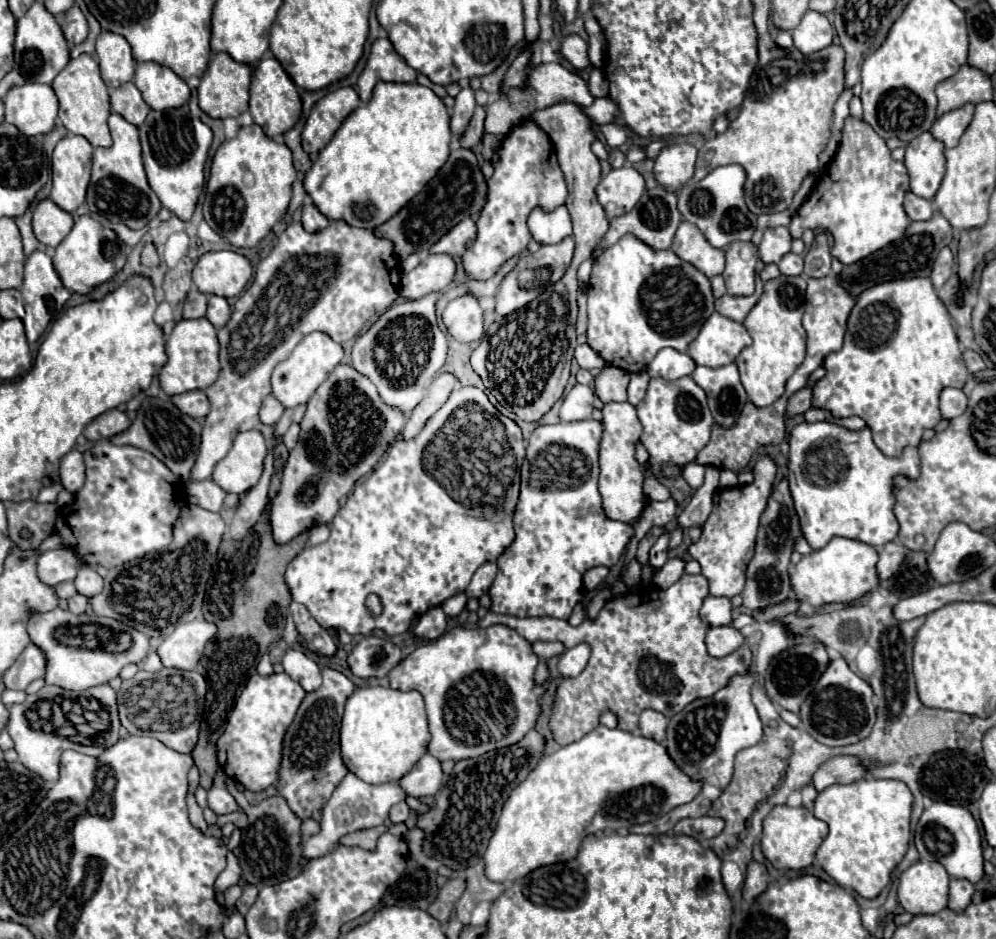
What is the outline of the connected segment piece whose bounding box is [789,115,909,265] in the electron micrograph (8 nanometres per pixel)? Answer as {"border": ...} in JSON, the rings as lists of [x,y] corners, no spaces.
{"border":[[[849,115],[841,129],[841,143],[835,157],[819,173],[811,195],[807,195],[793,215],[789,231],[793,239],[801,239],[807,229],[827,229],[835,239],[831,255],[843,265],[853,265],[903,235],[903,229],[909,225],[909,217],[903,211],[907,191],[909,177],[905,165],[891,157],[885,141],[871,125]]]}

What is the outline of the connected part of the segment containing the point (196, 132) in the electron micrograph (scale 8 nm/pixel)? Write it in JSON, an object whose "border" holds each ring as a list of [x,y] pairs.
{"border":[[[185,105],[179,109],[151,111],[145,123],[139,127],[139,137],[143,147],[143,165],[151,189],[161,199],[163,207],[175,213],[181,221],[189,221],[205,185],[205,161],[213,139],[211,129],[201,123],[201,119],[193,117]]]}

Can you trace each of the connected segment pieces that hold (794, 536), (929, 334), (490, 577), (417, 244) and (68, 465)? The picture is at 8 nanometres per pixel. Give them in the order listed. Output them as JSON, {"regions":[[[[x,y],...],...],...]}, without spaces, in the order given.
{"regions":[[[[779,481],[769,497],[769,505],[765,513],[761,515],[761,525],[759,525],[759,537],[755,543],[755,555],[747,565],[747,581],[745,589],[741,593],[743,605],[747,609],[763,609],[775,603],[785,601],[791,591],[789,591],[789,557],[793,553],[795,541],[801,537],[801,523],[799,515],[793,505],[793,497],[789,491],[787,481]]],[[[929,277],[895,279],[865,289],[847,321],[843,347],[825,357],[827,377],[813,387],[813,407],[827,409],[833,417],[861,417],[873,431],[875,445],[889,457],[897,457],[903,447],[921,443],[923,431],[933,429],[941,421],[939,395],[945,387],[961,389],[969,377],[959,341],[947,317],[945,305],[939,301]]],[[[485,563],[485,565],[481,565],[481,567],[475,571],[469,587],[465,589],[465,595],[467,595],[467,597],[475,597],[475,599],[479,599],[481,595],[485,595],[485,593],[489,591],[489,587],[493,585],[495,575],[497,575],[497,565],[495,565],[495,563]]],[[[463,147],[453,149],[447,163],[437,171],[437,175],[427,183],[427,187],[419,195],[415,195],[391,221],[379,225],[375,229],[375,235],[391,239],[395,243],[395,253],[399,253],[401,259],[411,253],[425,253],[463,217],[473,215],[473,211],[477,211],[479,215],[479,209],[483,209],[485,205],[485,193],[487,185],[473,151]]],[[[73,449],[61,461],[61,483],[67,491],[77,493],[83,489],[85,483],[85,461],[83,453]]]]}

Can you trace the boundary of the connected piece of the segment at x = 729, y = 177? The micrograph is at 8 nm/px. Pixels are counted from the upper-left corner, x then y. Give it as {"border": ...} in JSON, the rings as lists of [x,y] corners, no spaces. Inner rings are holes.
{"border":[[[723,165],[713,169],[701,181],[689,181],[677,193],[679,197],[679,213],[685,221],[697,225],[707,241],[719,249],[731,245],[733,241],[749,241],[753,237],[757,217],[747,209],[743,199],[745,185],[745,169],[741,165]]]}

